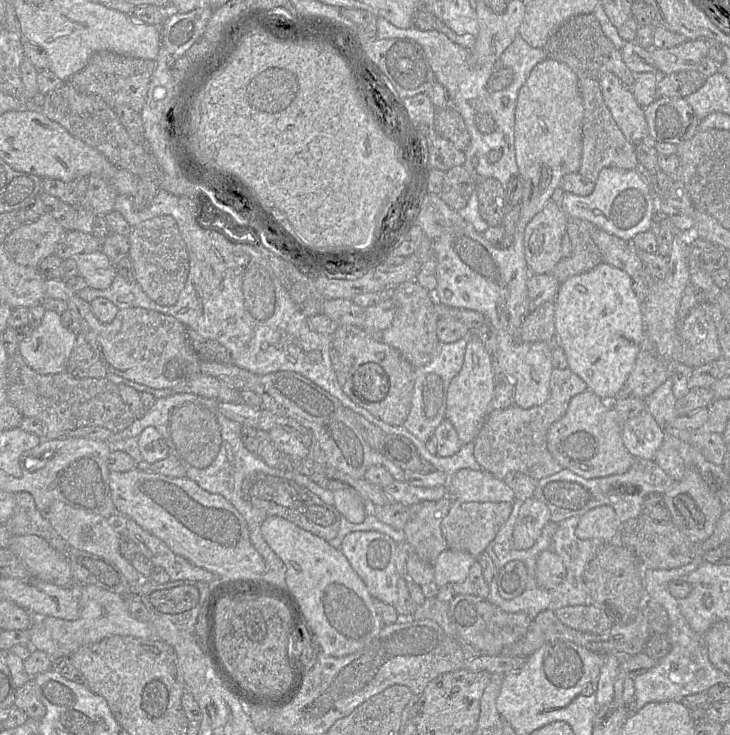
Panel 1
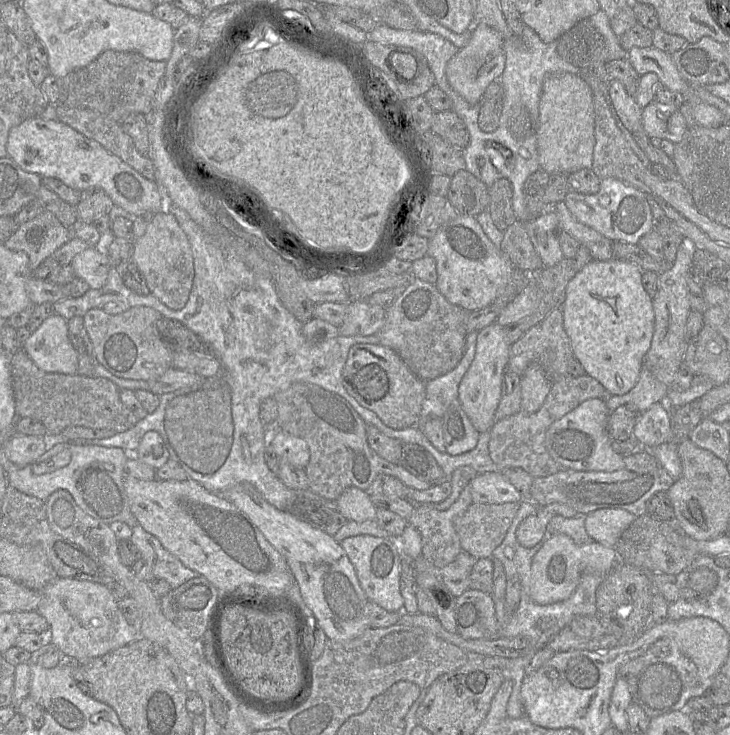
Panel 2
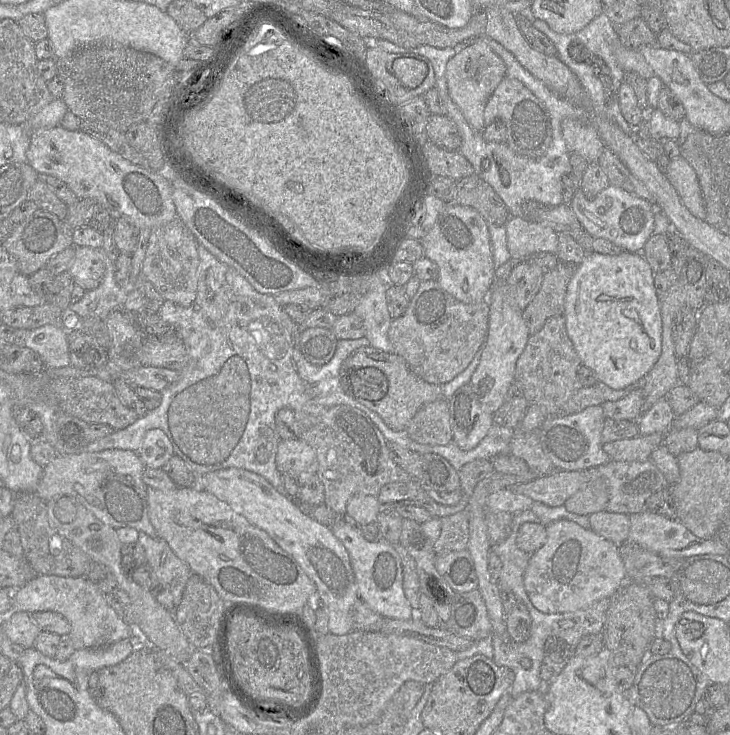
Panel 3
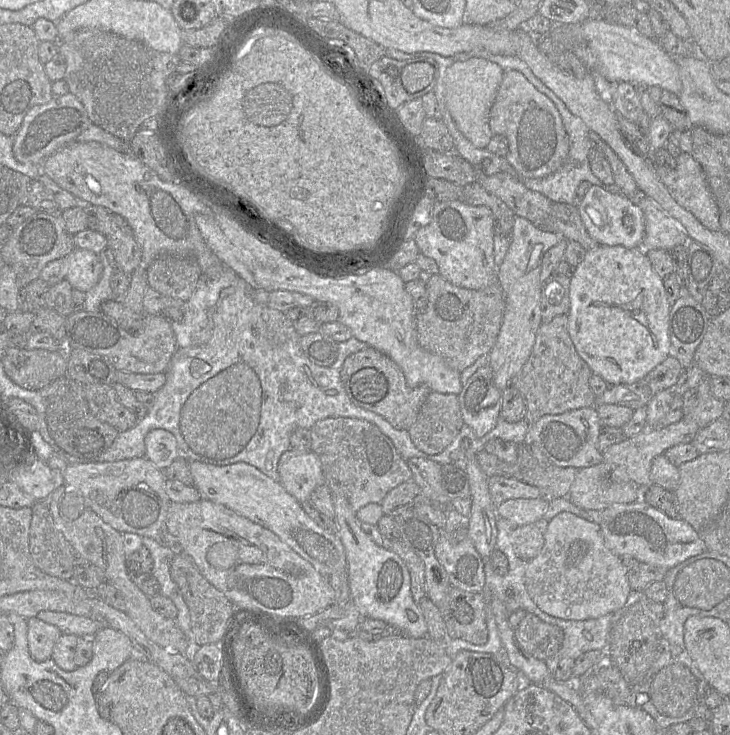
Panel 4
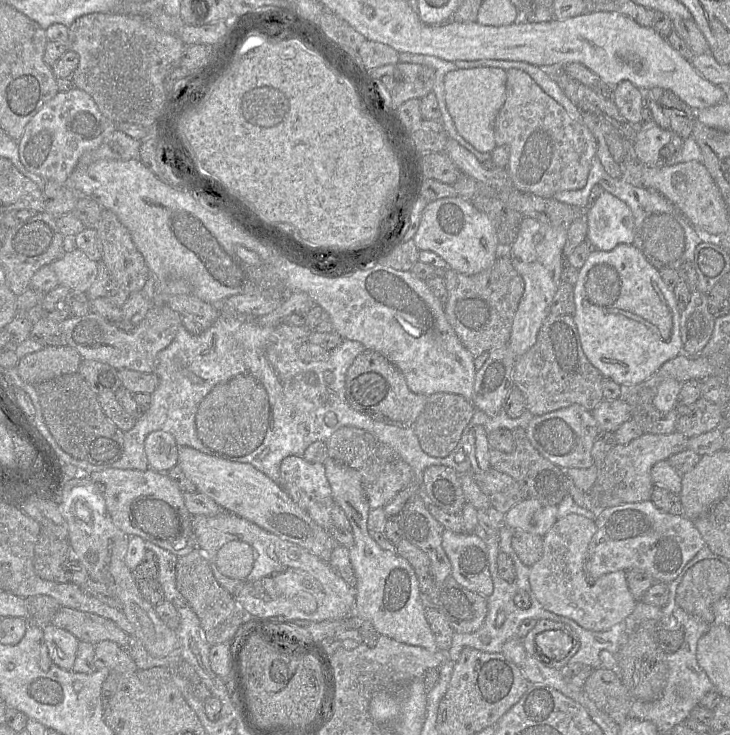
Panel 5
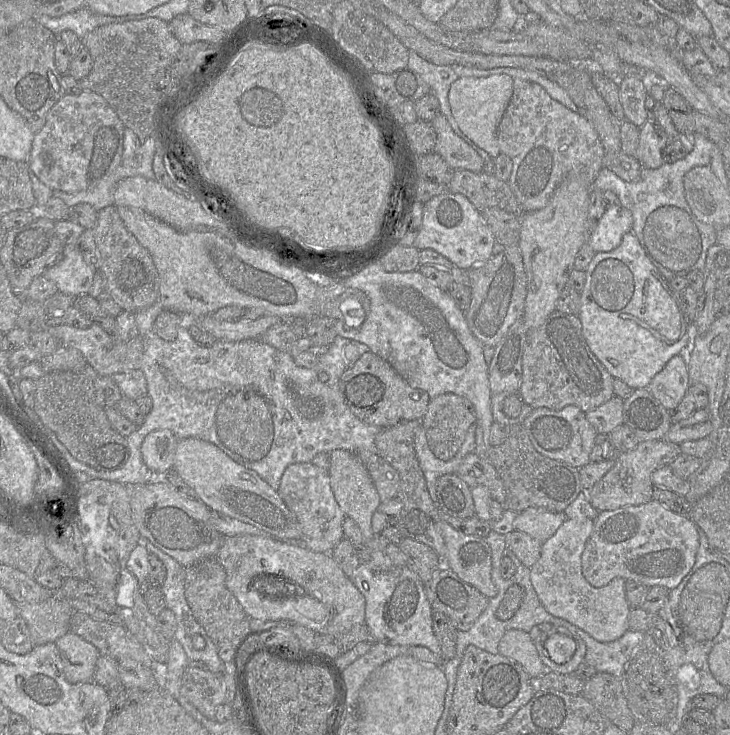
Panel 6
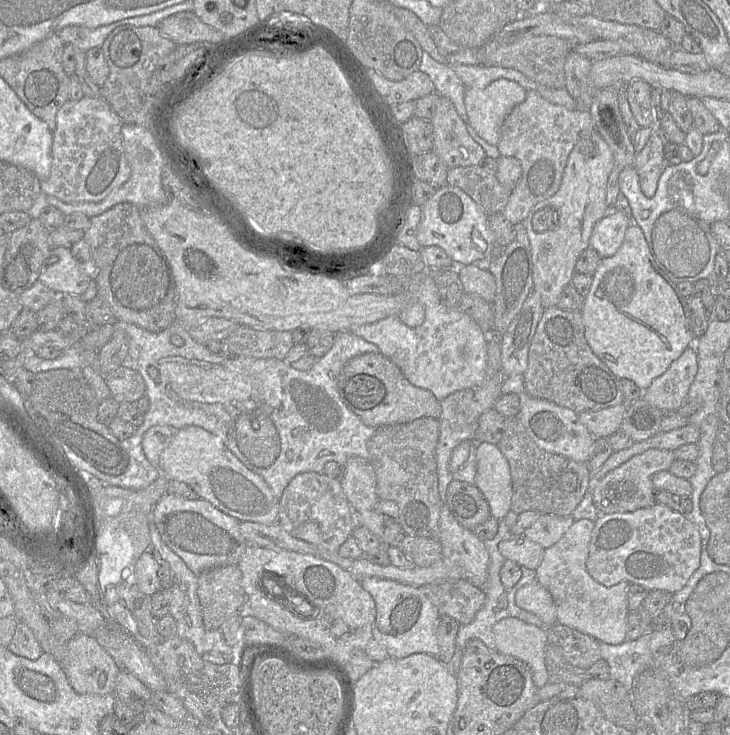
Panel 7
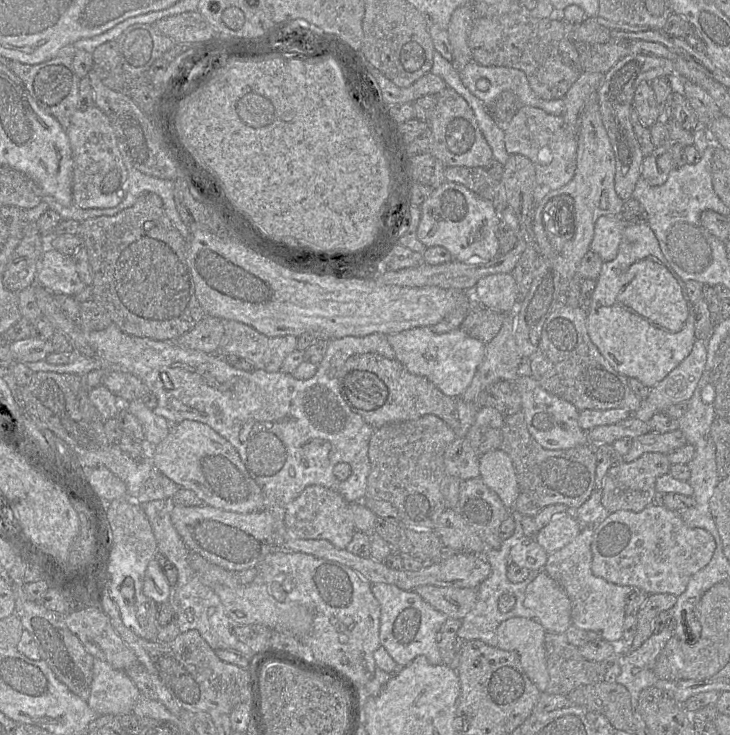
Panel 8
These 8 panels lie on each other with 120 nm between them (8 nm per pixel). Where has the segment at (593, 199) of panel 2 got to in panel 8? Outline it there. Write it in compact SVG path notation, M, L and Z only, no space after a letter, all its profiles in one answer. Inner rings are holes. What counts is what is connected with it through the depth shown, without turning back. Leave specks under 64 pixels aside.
M600 216L595 223L590 250L597 253L604 262L614 260L625 226L621 216Z

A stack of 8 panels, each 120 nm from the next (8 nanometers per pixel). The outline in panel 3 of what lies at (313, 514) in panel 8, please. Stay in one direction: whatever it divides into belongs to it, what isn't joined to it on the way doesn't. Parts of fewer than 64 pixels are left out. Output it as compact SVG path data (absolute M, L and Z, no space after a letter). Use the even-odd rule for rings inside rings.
M301 439L280 440L276 454L276 467L281 474L288 474L295 480L309 479L316 475L318 461L314 449Z

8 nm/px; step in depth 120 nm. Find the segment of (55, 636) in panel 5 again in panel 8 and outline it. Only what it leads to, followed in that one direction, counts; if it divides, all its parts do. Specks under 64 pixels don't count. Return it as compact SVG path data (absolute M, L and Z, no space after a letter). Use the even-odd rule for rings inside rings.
M94 658L88 705L99 714L131 713L141 693L125 671Z

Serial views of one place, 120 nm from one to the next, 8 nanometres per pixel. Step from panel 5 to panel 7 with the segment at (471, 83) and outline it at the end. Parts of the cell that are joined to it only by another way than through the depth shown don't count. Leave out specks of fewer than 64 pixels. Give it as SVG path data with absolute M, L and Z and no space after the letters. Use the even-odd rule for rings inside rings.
M497 79L483 89L466 88L467 124L491 145L498 145L502 124L511 110L522 103L527 91L517 82Z

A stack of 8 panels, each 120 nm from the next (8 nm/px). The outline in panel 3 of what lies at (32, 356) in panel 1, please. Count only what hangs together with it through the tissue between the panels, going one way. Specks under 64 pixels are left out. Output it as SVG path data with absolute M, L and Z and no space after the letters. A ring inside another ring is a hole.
M46 324L30 330L24 347L40 356L45 369L70 366L68 334L61 325Z

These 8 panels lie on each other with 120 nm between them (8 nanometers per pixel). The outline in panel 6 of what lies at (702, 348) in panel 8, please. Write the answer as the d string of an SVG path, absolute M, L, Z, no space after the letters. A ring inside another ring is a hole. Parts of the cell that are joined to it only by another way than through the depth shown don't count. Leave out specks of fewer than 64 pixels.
M676 355L672 357L666 363L664 368L653 377L648 388L641 388L641 389L648 389L664 408L670 410L675 408L681 402L684 396L688 393L689 386L690 386L690 378L689 378L688 366L683 356Z

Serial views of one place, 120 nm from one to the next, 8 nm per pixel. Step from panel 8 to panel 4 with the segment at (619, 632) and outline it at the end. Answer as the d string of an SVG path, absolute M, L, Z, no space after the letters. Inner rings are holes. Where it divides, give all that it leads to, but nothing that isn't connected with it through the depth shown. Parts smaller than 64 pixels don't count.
M561 512L557 514L550 522L542 522L541 520L539 523L536 523L536 525L540 525L543 528L544 545L540 553L527 564L525 572L525 586L533 602L540 610L550 616L558 617L560 619L580 621L599 618L608 613L626 607L633 600L634 594L632 593L628 582L627 570L622 562L622 559L619 556L613 554L607 548L599 524L587 521L569 512Z

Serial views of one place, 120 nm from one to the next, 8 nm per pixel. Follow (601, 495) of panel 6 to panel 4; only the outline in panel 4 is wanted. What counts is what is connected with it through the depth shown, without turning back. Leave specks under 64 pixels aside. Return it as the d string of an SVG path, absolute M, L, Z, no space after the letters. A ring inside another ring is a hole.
M682 419L665 427L647 428L641 433L607 448L603 453L603 464L607 467L610 479L616 483L634 482L640 487L651 485L650 469L652 460L663 455L669 448L683 443L692 443L700 427L692 420Z

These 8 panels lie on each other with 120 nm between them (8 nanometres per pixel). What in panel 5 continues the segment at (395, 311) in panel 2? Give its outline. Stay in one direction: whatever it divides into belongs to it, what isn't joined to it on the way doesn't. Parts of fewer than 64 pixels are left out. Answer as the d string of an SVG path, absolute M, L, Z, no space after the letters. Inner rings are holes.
M510 257L497 258L489 268L472 275L448 267L444 279L447 289L444 302L446 318L473 357L477 358L484 352L507 345L525 289L524 280L513 267Z

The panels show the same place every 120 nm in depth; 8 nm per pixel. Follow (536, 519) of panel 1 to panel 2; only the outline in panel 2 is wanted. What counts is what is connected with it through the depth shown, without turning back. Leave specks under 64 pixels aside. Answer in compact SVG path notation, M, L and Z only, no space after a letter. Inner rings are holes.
M552 503L537 507L535 515L525 518L518 526L516 539L524 548L532 548L548 537L547 525L552 517L559 515L573 518L577 512L570 506L561 503Z

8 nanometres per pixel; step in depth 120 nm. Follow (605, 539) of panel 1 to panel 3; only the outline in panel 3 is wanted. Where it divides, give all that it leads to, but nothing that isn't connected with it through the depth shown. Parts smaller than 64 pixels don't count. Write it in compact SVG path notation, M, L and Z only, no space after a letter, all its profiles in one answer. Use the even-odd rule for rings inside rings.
M600 511L589 515L589 522L592 531L618 546L628 540L630 515Z

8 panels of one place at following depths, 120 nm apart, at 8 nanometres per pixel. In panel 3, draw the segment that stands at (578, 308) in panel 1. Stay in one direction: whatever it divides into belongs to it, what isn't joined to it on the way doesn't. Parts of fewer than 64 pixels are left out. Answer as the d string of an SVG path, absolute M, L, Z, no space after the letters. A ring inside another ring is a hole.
M622 251L617 255L604 255L597 252L587 253L582 262L577 265L568 283L564 301L564 317L568 336L582 364L594 372L597 381L603 382L614 390L638 385L660 357L662 349L661 302L657 297L654 286L654 271L641 253L630 253L627 251Z

